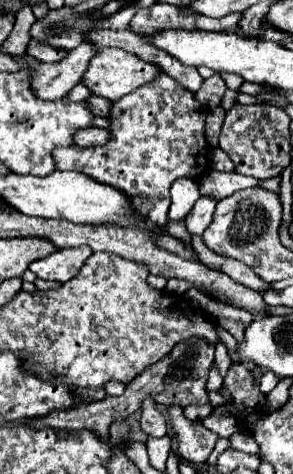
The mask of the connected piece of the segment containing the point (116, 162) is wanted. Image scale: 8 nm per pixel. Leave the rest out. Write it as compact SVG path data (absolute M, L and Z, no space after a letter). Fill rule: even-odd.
M159 72L159 76L151 84L145 84L111 104L109 108L111 126L107 128L111 132L111 144L103 144L99 148L79 148L79 146L55 148L51 156L55 156L55 164L59 170L79 170L85 176L99 180L101 184L111 184L121 192L127 192L127 196L131 196L131 202L135 204L135 212L143 212L143 216L147 216L151 224L163 226L167 222L167 210L171 204L169 194L171 184L179 178L199 180L209 170L211 150L203 134L205 116L207 106L197 102L195 96L189 90L185 90L179 82Z

